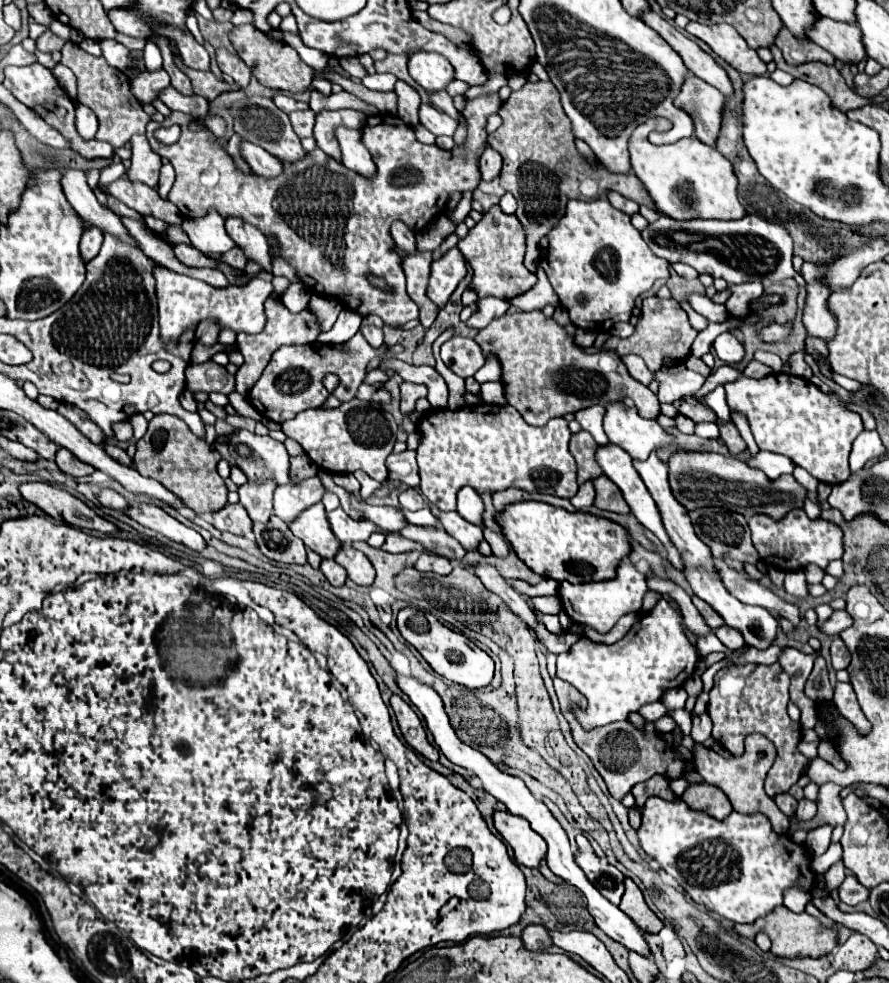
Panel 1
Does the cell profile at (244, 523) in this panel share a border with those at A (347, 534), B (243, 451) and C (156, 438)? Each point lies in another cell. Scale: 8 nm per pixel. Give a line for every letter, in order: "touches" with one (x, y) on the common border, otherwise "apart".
A: apart
B: apart
C: touches (220, 509)

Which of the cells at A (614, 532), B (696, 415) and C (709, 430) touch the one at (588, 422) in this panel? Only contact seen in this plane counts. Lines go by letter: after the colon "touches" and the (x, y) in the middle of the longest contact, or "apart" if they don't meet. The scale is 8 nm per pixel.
A: apart
B: apart
C: apart

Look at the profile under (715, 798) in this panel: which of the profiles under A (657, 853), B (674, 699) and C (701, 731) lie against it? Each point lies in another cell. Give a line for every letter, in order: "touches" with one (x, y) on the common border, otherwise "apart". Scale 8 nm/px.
A: touches (704, 812)
B: apart
C: apart

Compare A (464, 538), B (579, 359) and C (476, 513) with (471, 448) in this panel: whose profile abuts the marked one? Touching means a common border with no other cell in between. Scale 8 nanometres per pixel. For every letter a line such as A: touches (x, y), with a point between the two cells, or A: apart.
A: touches (439, 508)
B: touches (530, 423)
C: touches (459, 489)

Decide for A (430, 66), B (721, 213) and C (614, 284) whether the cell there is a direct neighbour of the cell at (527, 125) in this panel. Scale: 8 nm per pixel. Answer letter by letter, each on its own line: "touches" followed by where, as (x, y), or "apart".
A: apart
B: touches (642, 186)
C: touches (561, 218)

